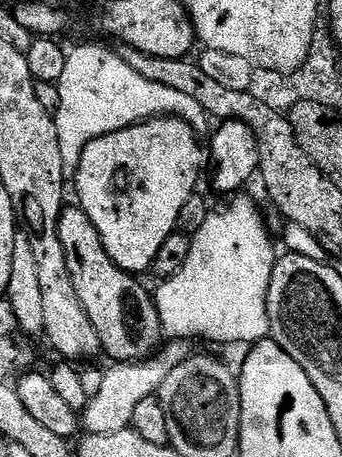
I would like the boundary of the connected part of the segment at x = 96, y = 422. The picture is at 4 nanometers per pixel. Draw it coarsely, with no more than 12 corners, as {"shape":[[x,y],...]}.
{"shape":[[172,340],[149,359],[113,363],[80,418],[86,434],[131,427],[136,405],[191,357]]}

